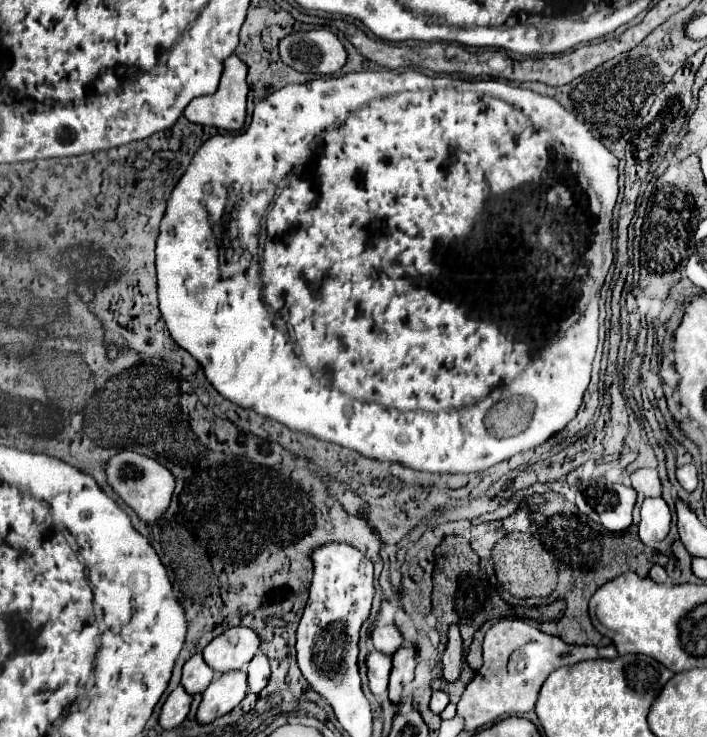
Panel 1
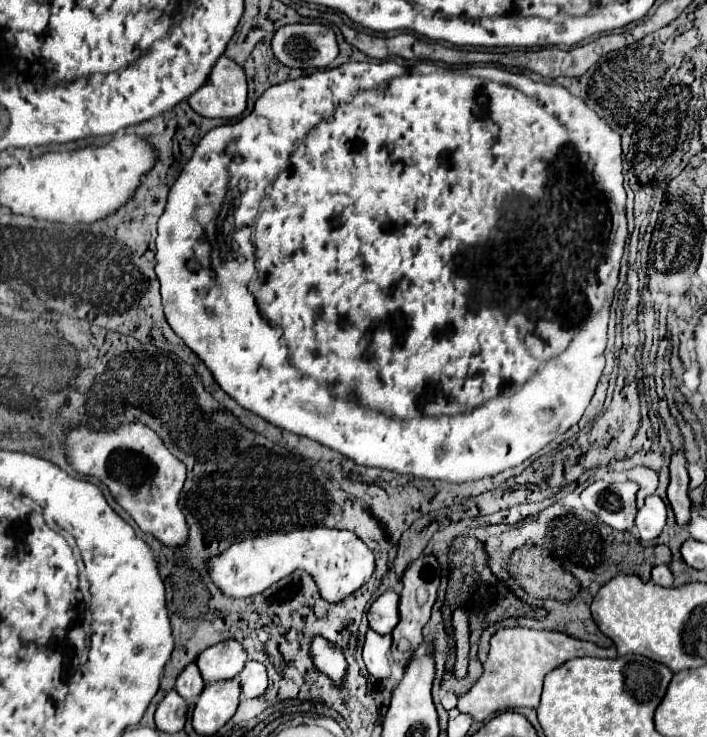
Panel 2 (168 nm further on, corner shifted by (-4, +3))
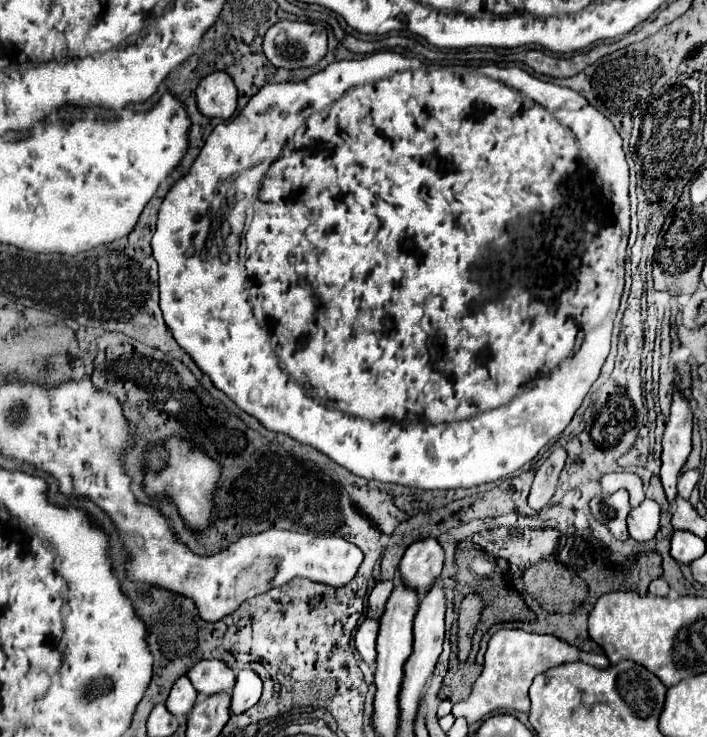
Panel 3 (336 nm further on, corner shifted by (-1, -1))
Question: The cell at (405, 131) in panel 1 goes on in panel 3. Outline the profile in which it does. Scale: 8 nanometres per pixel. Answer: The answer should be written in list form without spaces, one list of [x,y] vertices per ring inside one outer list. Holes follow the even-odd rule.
[[[380,50],[377,51],[377,54],[371,54],[371,56],[367,56],[367,58],[361,58],[361,60],[343,60],[343,62],[335,62],[335,64],[329,64],[325,70],[321,70],[321,72],[317,72],[317,74],[313,74],[313,76],[309,76],[307,80],[303,80],[303,82],[285,82],[285,84],[269,84],[267,88],[265,88],[265,92],[261,94],[255,94],[253,96],[253,100],[249,100],[249,104],[245,106],[245,108],[239,113],[239,116],[235,116],[233,120],[229,120],[229,122],[223,122],[223,124],[219,124],[213,132],[211,132],[211,136],[207,138],[207,148],[203,146],[201,148],[201,152],[199,152],[199,156],[197,156],[197,160],[193,162],[193,166],[195,166],[195,170],[189,170],[189,174],[185,174],[181,180],[177,180],[173,186],[171,186],[171,190],[167,192],[167,196],[163,198],[163,204],[167,204],[167,206],[163,206],[161,204],[161,208],[159,208],[159,220],[157,220],[157,232],[155,232],[155,236],[153,236],[153,256],[155,256],[155,260],[157,260],[157,264],[159,264],[159,288],[161,288],[161,310],[163,310],[163,318],[165,318],[165,324],[169,326],[169,330],[173,332],[173,338],[179,342],[179,346],[195,360],[195,364],[205,372],[205,374],[209,374],[209,378],[213,380],[213,384],[219,388],[219,390],[223,390],[243,412],[247,412],[247,414],[251,414],[251,416],[255,416],[267,430],[271,430],[271,432],[281,432],[281,434],[287,434],[287,436],[291,436],[291,438],[295,438],[297,442],[301,442],[301,444],[309,444],[309,446],[313,446],[313,448],[317,448],[319,452],[323,452],[325,456],[329,456],[331,460],[335,460],[339,466],[343,466],[343,468],[347,468],[349,472],[353,472],[353,474],[357,474],[357,476],[363,476],[363,478],[367,478],[367,480],[379,480],[379,482],[395,482],[395,484],[403,484],[403,486],[413,486],[413,488],[423,488],[423,490],[449,490],[449,488],[471,488],[471,486],[479,486],[479,484],[485,484],[485,482],[495,482],[495,480],[499,480],[499,478],[505,478],[505,476],[509,476],[509,474],[513,474],[515,470],[519,470],[523,464],[527,464],[527,462],[531,462],[537,454],[539,454],[539,450],[549,442],[549,440],[553,440],[553,438],[557,438],[563,430],[565,430],[565,426],[571,422],[571,418],[575,416],[575,412],[579,410],[579,406],[583,404],[583,400],[585,400],[585,396],[587,396],[587,392],[591,390],[591,386],[593,386],[593,382],[599,378],[599,370],[601,370],[601,366],[603,366],[603,362],[606,361],[607,354],[609,354],[609,344],[611,344],[611,322],[603,322],[601,326],[597,326],[599,322],[601,322],[601,318],[605,318],[613,308],[619,308],[619,298],[621,298],[621,294],[623,294],[623,266],[625,266],[625,248],[627,248],[627,236],[629,236],[630,232],[630,217],[629,217],[629,168],[627,168],[627,162],[625,162],[625,154],[623,154],[623,150],[621,150],[621,138],[619,138],[619,134],[617,134],[617,130],[613,128],[613,124],[597,110],[597,108],[593,108],[579,92],[575,92],[575,90],[571,90],[571,88],[563,88],[563,86],[559,86],[557,82],[553,82],[555,79],[548,79],[548,82],[545,80],[539,80],[539,78],[535,78],[535,76],[531,76],[529,72],[525,72],[523,68],[517,68],[517,66],[513,66],[513,68],[501,68],[499,64],[485,64],[480,65],[475,68],[474,64],[458,64],[458,65],[448,65],[442,66],[437,64],[431,64],[429,66],[423,65],[422,62],[417,58],[403,58],[401,54],[397,54],[394,50]],[[257,194],[257,202],[255,202],[255,214],[253,214],[253,220],[251,220],[251,226],[249,226],[249,232],[247,232],[247,274],[249,274],[249,292],[251,292],[251,304],[253,304],[253,310],[251,310],[251,304],[249,304],[249,294],[247,294],[247,278],[245,278],[245,270],[241,268],[241,288],[225,288],[225,302],[223,302],[223,298],[219,300],[217,298],[217,294],[215,292],[221,292],[221,288],[223,288],[223,284],[221,286],[215,286],[215,288],[211,288],[211,292],[213,294],[207,294],[205,296],[205,300],[209,300],[209,302],[203,302],[203,292],[197,292],[197,294],[191,294],[191,288],[189,288],[189,292],[187,292],[187,286],[183,286],[183,288],[175,288],[175,284],[177,284],[177,276],[179,276],[179,280],[185,280],[185,276],[187,276],[187,258],[189,258],[189,254],[191,254],[191,244],[193,244],[193,238],[195,238],[195,228],[199,226],[197,222],[199,222],[199,216],[209,216],[209,204],[203,204],[203,200],[205,200],[205,196],[229,196],[227,198],[227,202],[229,202],[229,222],[231,222],[231,234],[229,234],[229,262],[231,260],[235,260],[237,262],[237,266],[239,266],[239,234],[241,234],[241,230],[243,230],[243,222],[245,222],[245,208],[247,208],[247,204],[249,204],[249,200],[253,198]],[[261,326],[265,326],[267,330],[269,330],[269,334],[271,334],[271,342],[273,342],[273,348],[275,348],[275,352],[277,352],[277,356],[281,358],[281,362],[285,364],[285,368],[287,368],[287,372],[303,386],[299,386],[291,376],[287,378],[287,372],[285,372],[285,368],[279,364],[279,358],[273,354],[273,348],[269,348],[269,336],[267,336],[267,330],[265,328],[261,328]],[[437,446],[439,446],[439,454],[447,454],[449,450],[453,452],[453,450],[457,450],[459,454],[451,454],[451,456],[437,456],[435,454],[435,450],[437,450]]]

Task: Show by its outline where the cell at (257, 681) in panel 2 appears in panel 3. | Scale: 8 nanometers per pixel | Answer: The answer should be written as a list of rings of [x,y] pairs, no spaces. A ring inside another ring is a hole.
[[[241,670],[237,674],[237,682],[231,694],[231,710],[235,714],[241,714],[245,710],[249,710],[251,706],[255,706],[261,698],[263,692],[263,682],[259,678],[259,674],[255,674],[253,670]]]

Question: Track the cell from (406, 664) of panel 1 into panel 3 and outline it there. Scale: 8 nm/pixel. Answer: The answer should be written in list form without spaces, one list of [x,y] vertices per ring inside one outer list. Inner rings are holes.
[[[427,538],[411,544],[399,564],[403,584],[415,588],[419,596],[427,594],[443,570],[443,548],[437,540]]]

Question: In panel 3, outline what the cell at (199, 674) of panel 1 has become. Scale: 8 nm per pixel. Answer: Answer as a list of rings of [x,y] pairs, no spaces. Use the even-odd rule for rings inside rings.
[[[181,676],[167,698],[167,708],[175,716],[185,716],[191,712],[195,698],[197,698],[197,690],[193,688],[191,680],[187,676]]]

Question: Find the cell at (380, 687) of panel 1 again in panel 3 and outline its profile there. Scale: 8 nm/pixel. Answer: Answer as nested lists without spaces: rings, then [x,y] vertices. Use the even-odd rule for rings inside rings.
[[[365,620],[355,636],[355,648],[359,652],[359,656],[363,658],[365,664],[369,664],[371,668],[375,666],[375,658],[377,658],[377,634],[379,634],[379,624],[375,620]]]

